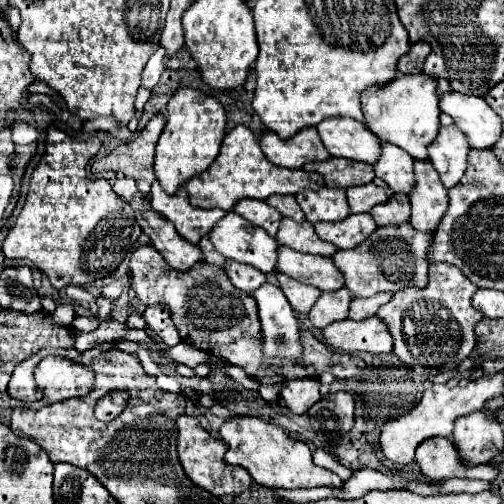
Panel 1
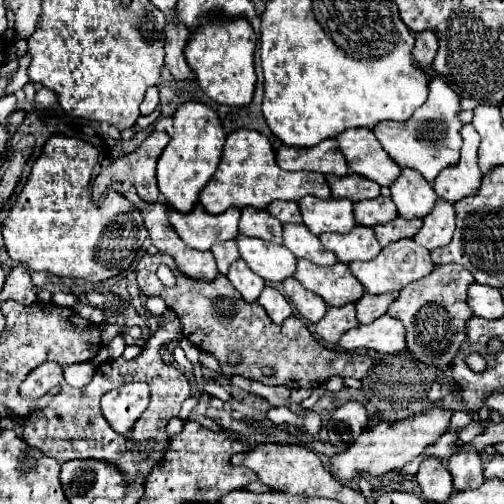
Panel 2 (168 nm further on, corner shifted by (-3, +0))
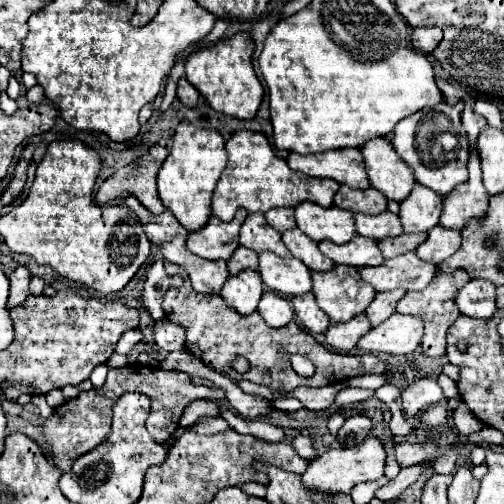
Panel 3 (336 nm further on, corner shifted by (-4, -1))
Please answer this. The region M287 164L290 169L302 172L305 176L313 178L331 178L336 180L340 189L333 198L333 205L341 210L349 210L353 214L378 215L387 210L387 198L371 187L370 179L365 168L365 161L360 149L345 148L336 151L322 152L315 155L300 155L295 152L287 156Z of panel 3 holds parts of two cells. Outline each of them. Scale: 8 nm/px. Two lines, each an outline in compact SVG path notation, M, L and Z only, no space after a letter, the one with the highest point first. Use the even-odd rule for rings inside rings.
M345 148L315 155L300 155L295 152L287 156L290 169L313 178L331 178L337 184L357 190L371 187L360 149Z
M340 185L333 198L333 205L341 210L349 210L353 214L378 215L387 210L388 201L376 188L357 190Z

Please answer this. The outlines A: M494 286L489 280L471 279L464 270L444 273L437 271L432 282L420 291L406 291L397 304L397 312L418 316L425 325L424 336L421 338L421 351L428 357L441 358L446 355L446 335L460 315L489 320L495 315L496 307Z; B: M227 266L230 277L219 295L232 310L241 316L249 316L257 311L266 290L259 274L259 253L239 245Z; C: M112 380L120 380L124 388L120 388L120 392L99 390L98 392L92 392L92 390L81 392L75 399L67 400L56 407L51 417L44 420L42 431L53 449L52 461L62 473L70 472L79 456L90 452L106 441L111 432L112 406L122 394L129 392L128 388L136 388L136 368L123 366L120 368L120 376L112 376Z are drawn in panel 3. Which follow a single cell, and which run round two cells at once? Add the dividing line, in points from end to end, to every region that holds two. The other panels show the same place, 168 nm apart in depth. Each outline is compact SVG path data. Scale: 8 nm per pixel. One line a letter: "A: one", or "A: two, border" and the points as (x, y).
A: two, border (471, 279), (454, 297), (457, 310), (461, 314)
B: two, border (258, 272), (254, 269), (242, 269), (236, 274), (230, 275)
C: one

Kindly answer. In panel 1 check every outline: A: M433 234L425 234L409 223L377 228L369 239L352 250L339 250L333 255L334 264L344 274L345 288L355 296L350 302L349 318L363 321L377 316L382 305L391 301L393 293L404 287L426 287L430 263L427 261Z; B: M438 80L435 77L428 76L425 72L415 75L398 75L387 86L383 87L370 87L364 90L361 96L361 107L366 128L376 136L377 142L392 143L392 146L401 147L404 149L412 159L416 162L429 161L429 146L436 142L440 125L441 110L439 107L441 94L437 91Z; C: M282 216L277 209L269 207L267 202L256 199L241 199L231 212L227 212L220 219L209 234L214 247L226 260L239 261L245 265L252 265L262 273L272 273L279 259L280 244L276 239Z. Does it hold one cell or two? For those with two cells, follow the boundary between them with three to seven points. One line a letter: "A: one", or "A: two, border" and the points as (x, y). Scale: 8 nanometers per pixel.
A: two, border (392, 294), (381, 291), (371, 296), (355, 297)
B: one
C: two, border (233, 209), (237, 214), (275, 238)

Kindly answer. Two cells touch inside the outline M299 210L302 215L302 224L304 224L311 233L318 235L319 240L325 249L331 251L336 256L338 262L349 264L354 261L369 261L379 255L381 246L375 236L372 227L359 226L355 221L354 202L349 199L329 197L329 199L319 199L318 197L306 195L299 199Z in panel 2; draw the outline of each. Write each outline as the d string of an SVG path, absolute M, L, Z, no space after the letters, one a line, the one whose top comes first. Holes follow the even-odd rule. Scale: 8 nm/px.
M306 195L299 199L299 210L304 224L314 235L322 235L326 232L347 234L356 227L358 223L354 216L354 202L349 199L329 197L329 199L319 199L318 197Z
M357 225L347 234L326 232L319 235L325 249L336 256L338 262L369 261L379 255L381 246L372 227Z

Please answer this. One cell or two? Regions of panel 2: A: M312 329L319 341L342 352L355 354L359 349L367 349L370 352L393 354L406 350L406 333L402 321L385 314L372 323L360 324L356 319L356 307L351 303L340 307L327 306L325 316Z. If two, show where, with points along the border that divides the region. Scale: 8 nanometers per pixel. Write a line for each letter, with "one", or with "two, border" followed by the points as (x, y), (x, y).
A: two, border (359, 324), (347, 330), (338, 339), (335, 346)

